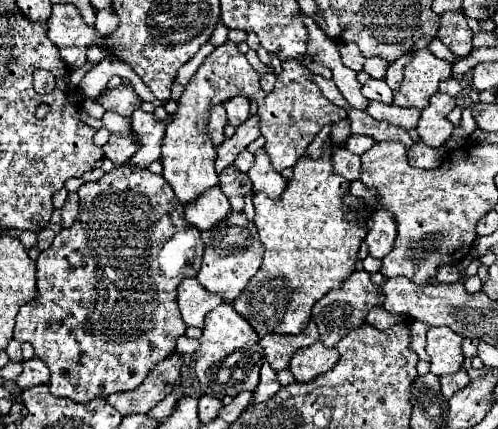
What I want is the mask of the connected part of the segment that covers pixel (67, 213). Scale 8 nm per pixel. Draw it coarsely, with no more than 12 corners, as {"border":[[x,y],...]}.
{"border":[[78,194],[68,196],[62,206],[62,224],[72,226],[80,212]]}

